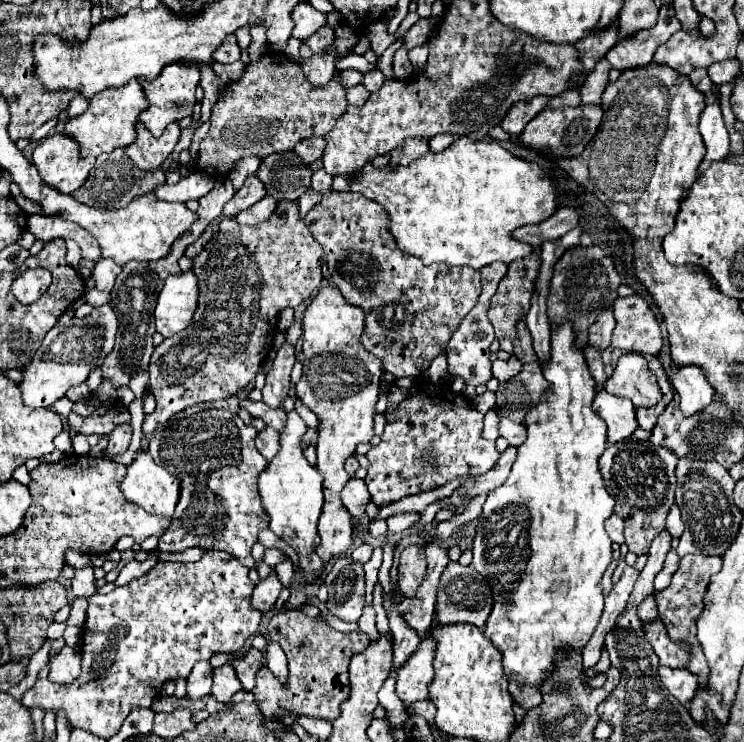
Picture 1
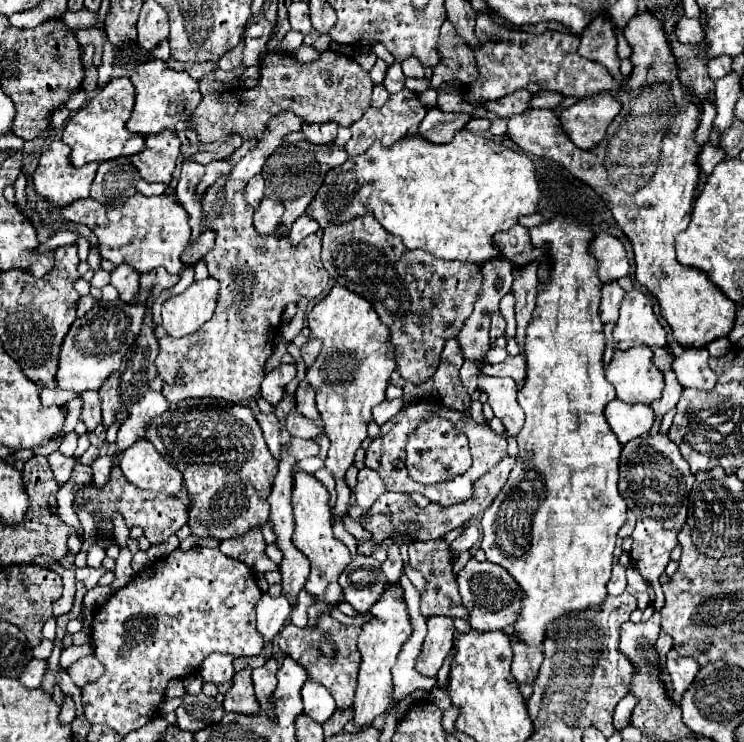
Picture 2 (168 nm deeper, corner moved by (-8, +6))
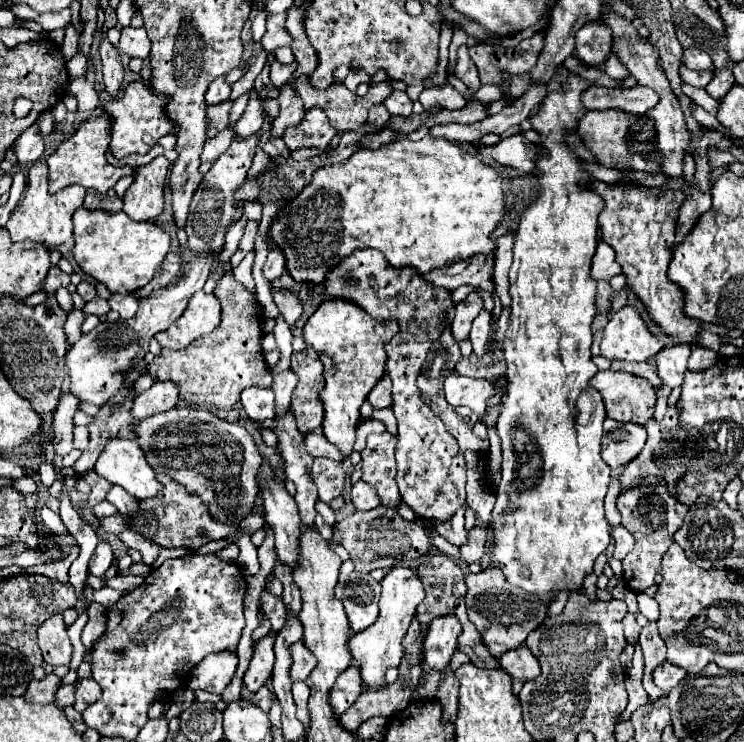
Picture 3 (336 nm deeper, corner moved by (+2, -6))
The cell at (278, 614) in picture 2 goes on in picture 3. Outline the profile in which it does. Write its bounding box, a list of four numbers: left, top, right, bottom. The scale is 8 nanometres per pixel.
[244,634,274,694]

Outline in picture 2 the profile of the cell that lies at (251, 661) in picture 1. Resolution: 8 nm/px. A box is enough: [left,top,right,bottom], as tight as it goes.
[252,658,278,718]

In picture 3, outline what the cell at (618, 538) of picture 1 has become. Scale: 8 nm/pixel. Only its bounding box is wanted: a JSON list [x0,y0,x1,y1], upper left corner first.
[612,526,634,560]

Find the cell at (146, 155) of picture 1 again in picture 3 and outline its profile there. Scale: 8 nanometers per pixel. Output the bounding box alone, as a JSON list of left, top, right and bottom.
[124,156,170,220]

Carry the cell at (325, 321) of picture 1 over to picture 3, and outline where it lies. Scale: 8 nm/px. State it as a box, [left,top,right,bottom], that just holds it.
[304,300,398,456]

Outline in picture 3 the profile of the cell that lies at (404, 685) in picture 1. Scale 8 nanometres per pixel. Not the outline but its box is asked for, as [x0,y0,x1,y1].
[422,616,462,670]

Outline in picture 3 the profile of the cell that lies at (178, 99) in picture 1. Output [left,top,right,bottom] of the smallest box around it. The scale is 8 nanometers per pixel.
[104,82,174,158]

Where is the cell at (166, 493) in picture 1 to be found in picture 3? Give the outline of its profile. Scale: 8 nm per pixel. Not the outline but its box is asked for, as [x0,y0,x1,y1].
[96,438,162,500]

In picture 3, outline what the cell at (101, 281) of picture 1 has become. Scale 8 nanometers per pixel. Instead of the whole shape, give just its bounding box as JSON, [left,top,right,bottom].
[108,294,138,320]

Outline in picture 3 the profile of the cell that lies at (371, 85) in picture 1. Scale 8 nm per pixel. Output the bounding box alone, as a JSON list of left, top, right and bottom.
[384,90,412,116]

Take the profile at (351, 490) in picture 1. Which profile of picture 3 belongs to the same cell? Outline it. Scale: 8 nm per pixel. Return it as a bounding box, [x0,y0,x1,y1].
[352,480,382,510]

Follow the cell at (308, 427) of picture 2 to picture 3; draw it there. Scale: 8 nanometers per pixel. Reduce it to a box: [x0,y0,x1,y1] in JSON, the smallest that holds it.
[304,432,342,462]

